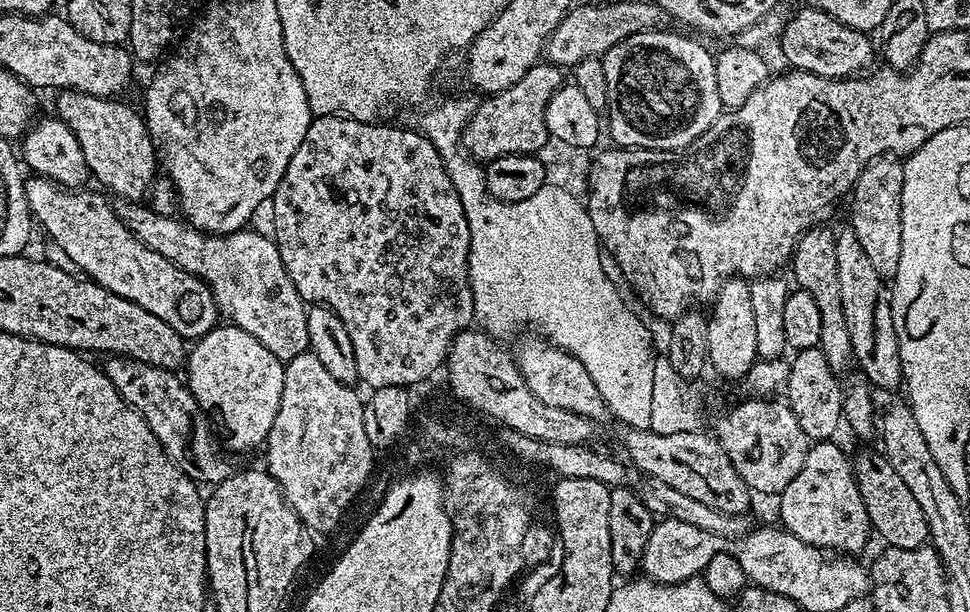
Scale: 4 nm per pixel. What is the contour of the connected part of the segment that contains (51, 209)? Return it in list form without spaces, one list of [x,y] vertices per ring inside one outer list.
[[[33,175],[24,182],[24,197],[33,221],[44,227],[46,235],[52,236],[53,242],[64,251],[69,265],[77,264],[87,279],[95,280],[106,290],[142,306],[142,310],[150,310],[154,318],[162,318],[166,326],[174,326],[185,341],[195,342],[217,327],[216,302],[202,280],[137,240],[116,216],[116,209],[107,195],[70,191],[74,190],[40,175]]]

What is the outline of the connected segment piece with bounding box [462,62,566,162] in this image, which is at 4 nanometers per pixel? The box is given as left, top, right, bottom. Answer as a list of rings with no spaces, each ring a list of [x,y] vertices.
[[[538,62],[514,86],[510,86],[501,92],[493,92],[485,95],[481,104],[477,103],[472,109],[472,116],[468,125],[464,127],[462,137],[463,151],[467,152],[477,162],[497,160],[503,156],[530,156],[542,150],[543,144],[548,140],[548,127],[546,126],[546,102],[565,83],[565,73],[559,68],[547,62]]]

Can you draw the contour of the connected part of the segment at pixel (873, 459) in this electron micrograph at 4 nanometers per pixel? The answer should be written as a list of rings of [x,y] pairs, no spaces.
[[[862,452],[853,457],[853,472],[859,494],[866,506],[867,516],[871,520],[873,531],[885,542],[887,547],[898,549],[916,549],[923,547],[928,540],[928,523],[923,517],[922,509],[915,501],[902,478],[894,471],[883,453]]]

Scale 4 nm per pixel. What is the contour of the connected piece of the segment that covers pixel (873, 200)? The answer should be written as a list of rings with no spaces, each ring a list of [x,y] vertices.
[[[877,158],[869,162],[852,187],[852,220],[850,226],[858,238],[858,246],[870,258],[874,270],[885,278],[895,276],[898,254],[902,254],[902,186],[904,165],[896,158]]]

